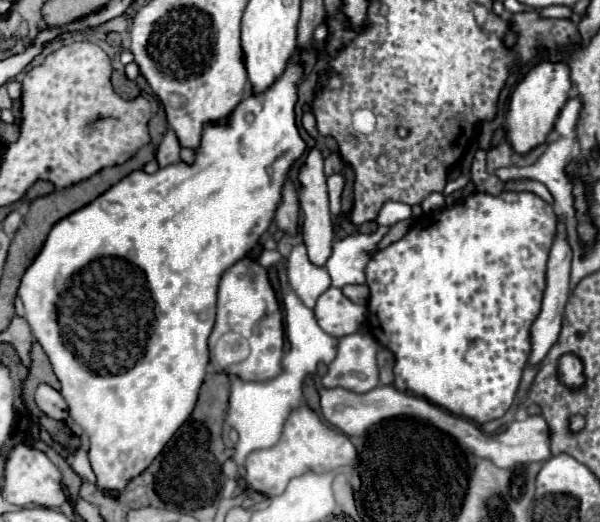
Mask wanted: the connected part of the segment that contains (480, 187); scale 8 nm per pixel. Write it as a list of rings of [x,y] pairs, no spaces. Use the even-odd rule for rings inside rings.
[[[478,149],[475,153],[474,160],[471,165],[471,179],[476,186],[477,191],[488,194],[497,195],[504,190],[503,182],[493,173],[489,173],[486,169],[485,161],[486,152]]]

